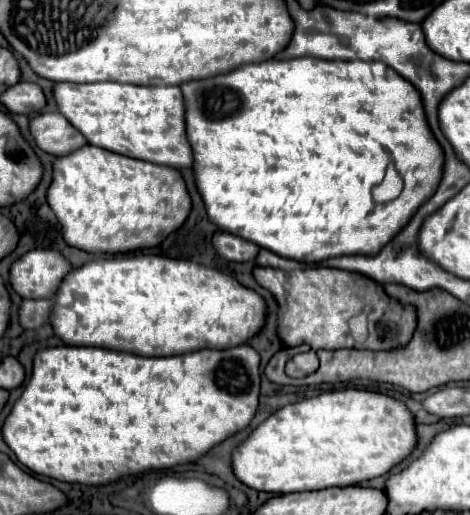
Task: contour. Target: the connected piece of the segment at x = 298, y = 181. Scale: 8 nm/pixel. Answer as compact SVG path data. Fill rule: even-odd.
M293 58L293 60L265 60L257 64L243 64L227 74L219 74L205 80L191 80L183 82L183 104L185 104L185 128L187 128L187 140L191 144L193 152L193 178L197 184L197 192L203 198L205 210L209 220L219 226L225 232L231 232L243 240L251 240L253 244L259 244L259 248L267 248L283 258L295 258L299 262L321 262L327 258L343 256L343 254L375 254L391 236L407 224L407 220L415 214L419 204L423 204L437 188L441 168L443 168L443 152L441 146L431 136L421 96L415 90L411 82L407 82L403 76L399 76L393 68L389 68L383 62L343 62L343 60L321 60L321 58ZM387 164L393 164L399 176L403 178L403 190L399 198L387 202L387 210L375 210L379 204L373 200L371 190L383 180Z

